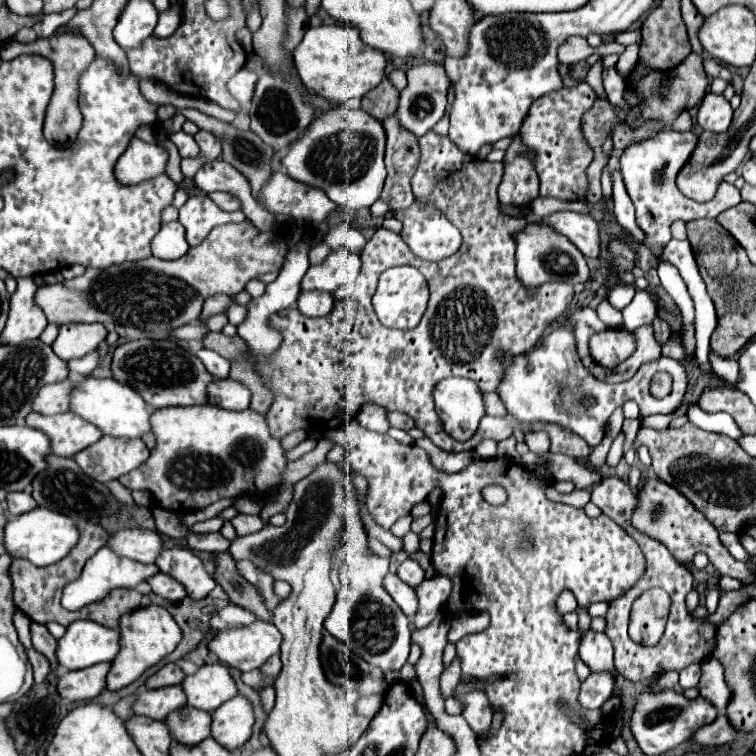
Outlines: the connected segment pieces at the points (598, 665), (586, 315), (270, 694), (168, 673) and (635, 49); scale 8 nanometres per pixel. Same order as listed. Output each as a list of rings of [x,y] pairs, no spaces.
[[[587,630],[581,640],[579,658],[589,666],[591,672],[609,672],[613,678],[619,674],[613,664],[613,644],[609,644],[609,638],[603,632]]]
[[[583,306],[583,308],[577,308],[573,310],[565,324],[571,328],[573,336],[575,336],[575,344],[577,344],[577,354],[581,358],[581,362],[585,364],[585,346],[589,344],[589,338],[599,332],[599,330],[605,330],[607,326],[599,320],[597,312],[589,306]]]
[[[273,686],[261,690],[261,704],[263,704],[263,710],[267,714],[273,710],[273,704],[275,704],[275,690],[273,690]]]
[[[169,662],[169,664],[165,664],[161,670],[157,670],[153,676],[149,676],[147,682],[145,682],[145,686],[147,686],[147,688],[173,686],[173,684],[181,684],[183,678],[185,678],[183,670],[181,670],[175,662]]]
[[[631,44],[631,46],[627,46],[625,52],[621,54],[619,62],[617,62],[617,70],[619,70],[619,74],[621,74],[623,78],[627,78],[627,76],[633,72],[637,60],[639,60],[639,44]]]

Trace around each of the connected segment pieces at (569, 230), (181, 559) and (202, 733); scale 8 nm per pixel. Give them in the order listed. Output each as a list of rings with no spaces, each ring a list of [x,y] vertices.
[[[557,212],[543,218],[543,222],[553,226],[557,232],[565,234],[569,240],[573,240],[573,244],[587,258],[599,258],[601,236],[599,236],[599,226],[591,216],[577,214],[577,212]]]
[[[189,548],[163,550],[157,558],[157,568],[159,572],[173,576],[193,600],[205,598],[215,588],[215,580],[205,570],[205,564]]]
[[[191,706],[171,712],[165,724],[169,724],[169,732],[173,732],[173,740],[179,744],[193,746],[211,736],[211,714]]]

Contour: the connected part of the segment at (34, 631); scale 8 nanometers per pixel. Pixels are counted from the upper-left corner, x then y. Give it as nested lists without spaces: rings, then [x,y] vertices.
[[[31,622],[31,640],[33,646],[37,648],[37,652],[45,654],[51,662],[53,668],[57,668],[57,658],[55,658],[55,650],[57,650],[57,640],[49,634],[49,630],[43,624]]]

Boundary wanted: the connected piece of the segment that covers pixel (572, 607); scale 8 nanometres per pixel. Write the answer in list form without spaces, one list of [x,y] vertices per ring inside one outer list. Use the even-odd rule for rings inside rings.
[[[565,590],[565,592],[557,598],[557,610],[559,610],[561,616],[567,614],[567,612],[575,612],[575,610],[577,610],[577,600],[575,600],[575,596],[573,596],[571,590]]]

